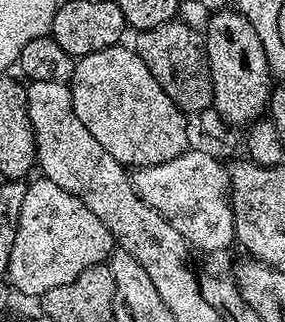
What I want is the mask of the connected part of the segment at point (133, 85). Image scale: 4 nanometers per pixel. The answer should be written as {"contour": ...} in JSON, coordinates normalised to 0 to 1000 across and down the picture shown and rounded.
{"contour":[[[414,140],[389,152],[361,152],[347,165],[281,174],[256,202],[256,335],[277,351],[277,376],[305,388],[319,425],[404,488],[404,500],[435,506],[442,522],[526,519],[530,512],[572,512],[572,500],[600,500],[628,488],[667,453],[663,394],[649,385],[653,348],[635,345],[572,289],[558,252],[530,239],[530,214],[502,202],[502,189],[481,174],[477,155]]]}

